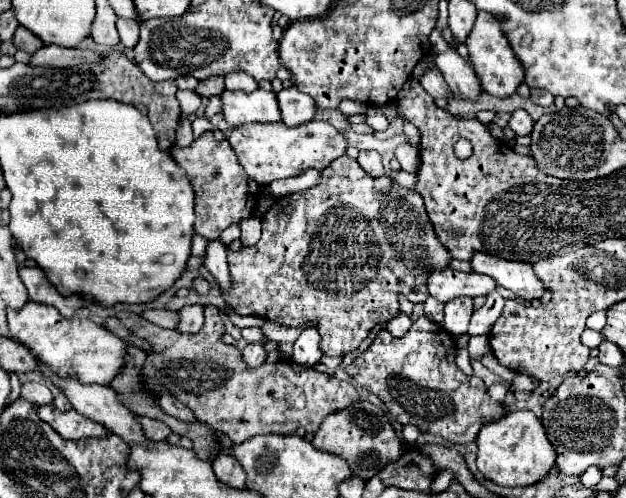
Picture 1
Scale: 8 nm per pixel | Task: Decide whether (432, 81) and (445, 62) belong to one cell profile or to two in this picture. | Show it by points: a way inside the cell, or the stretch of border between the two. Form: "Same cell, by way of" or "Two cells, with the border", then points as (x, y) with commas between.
Two cells, with the border (420, 80), (429, 69), (438, 69), (448, 85), (448, 90), (452, 92), (452, 98)

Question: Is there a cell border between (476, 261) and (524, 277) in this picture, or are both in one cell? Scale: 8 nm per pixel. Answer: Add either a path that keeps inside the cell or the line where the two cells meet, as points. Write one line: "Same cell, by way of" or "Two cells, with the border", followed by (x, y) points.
Same cell, by way of (512, 280)

